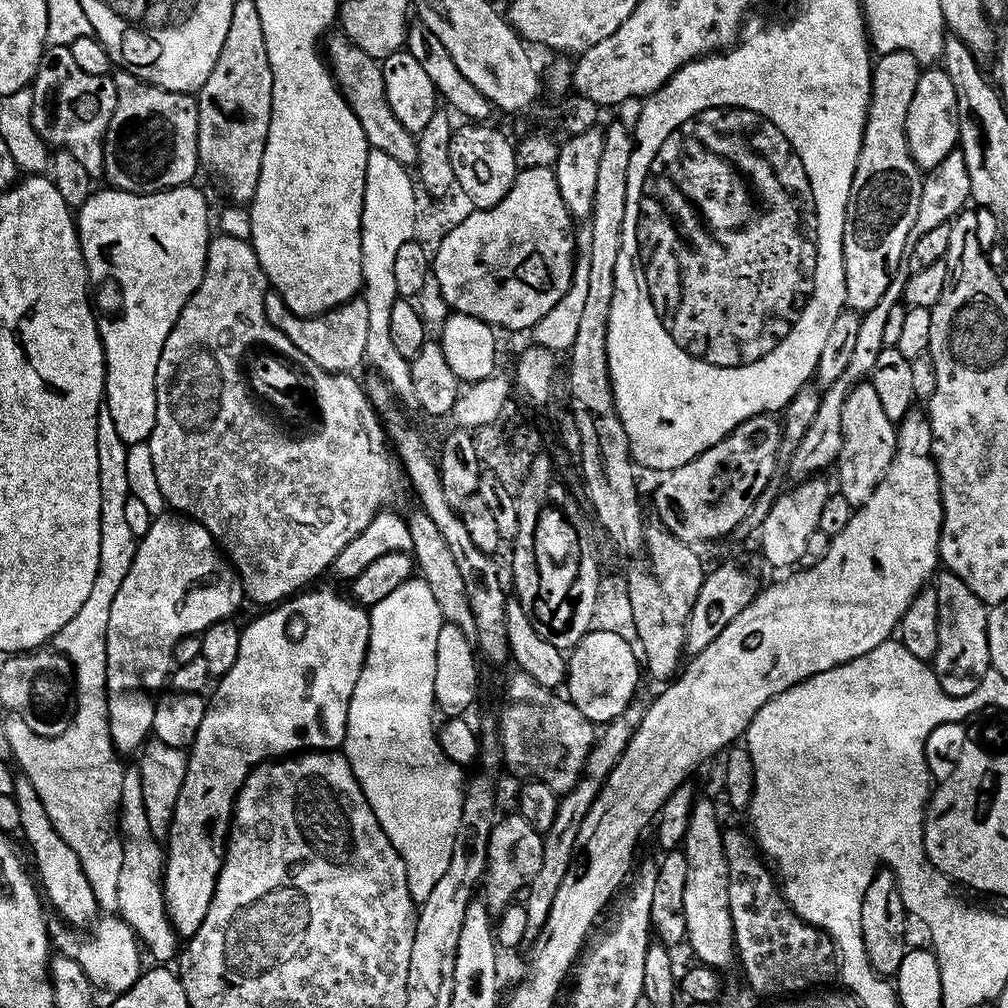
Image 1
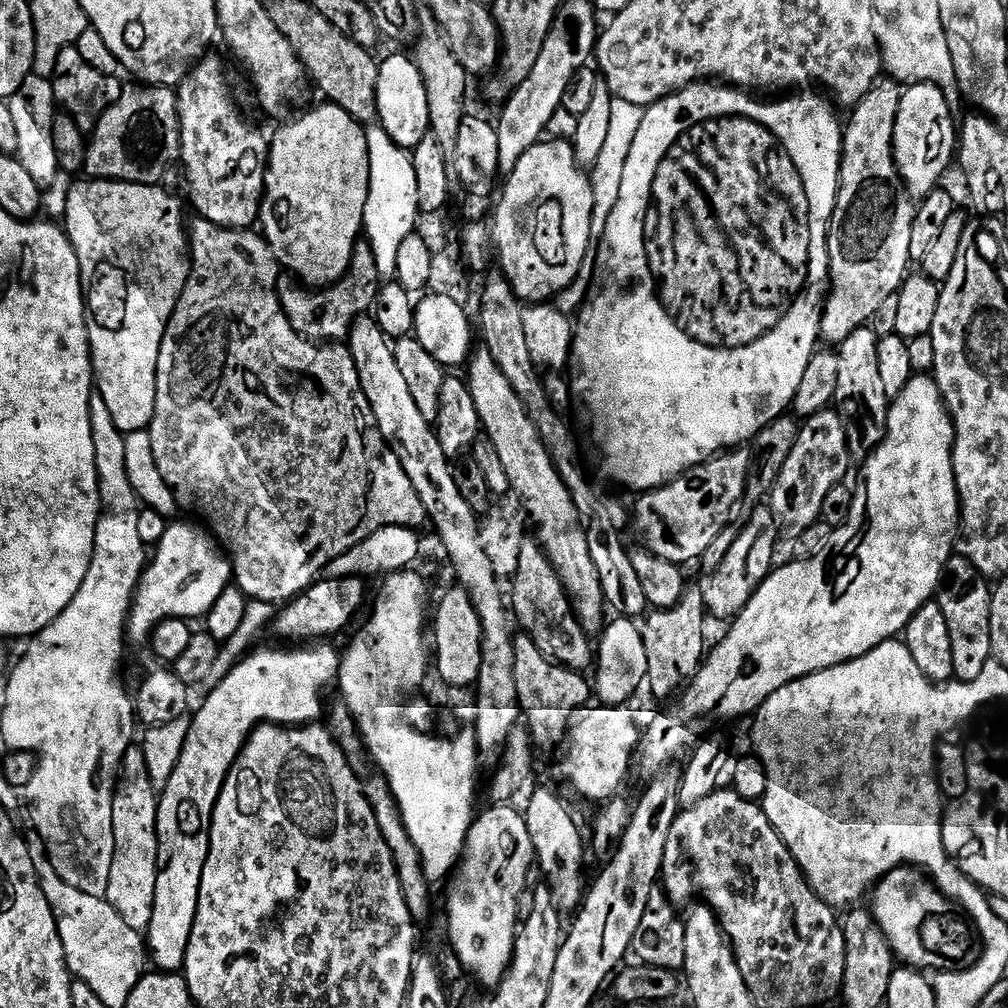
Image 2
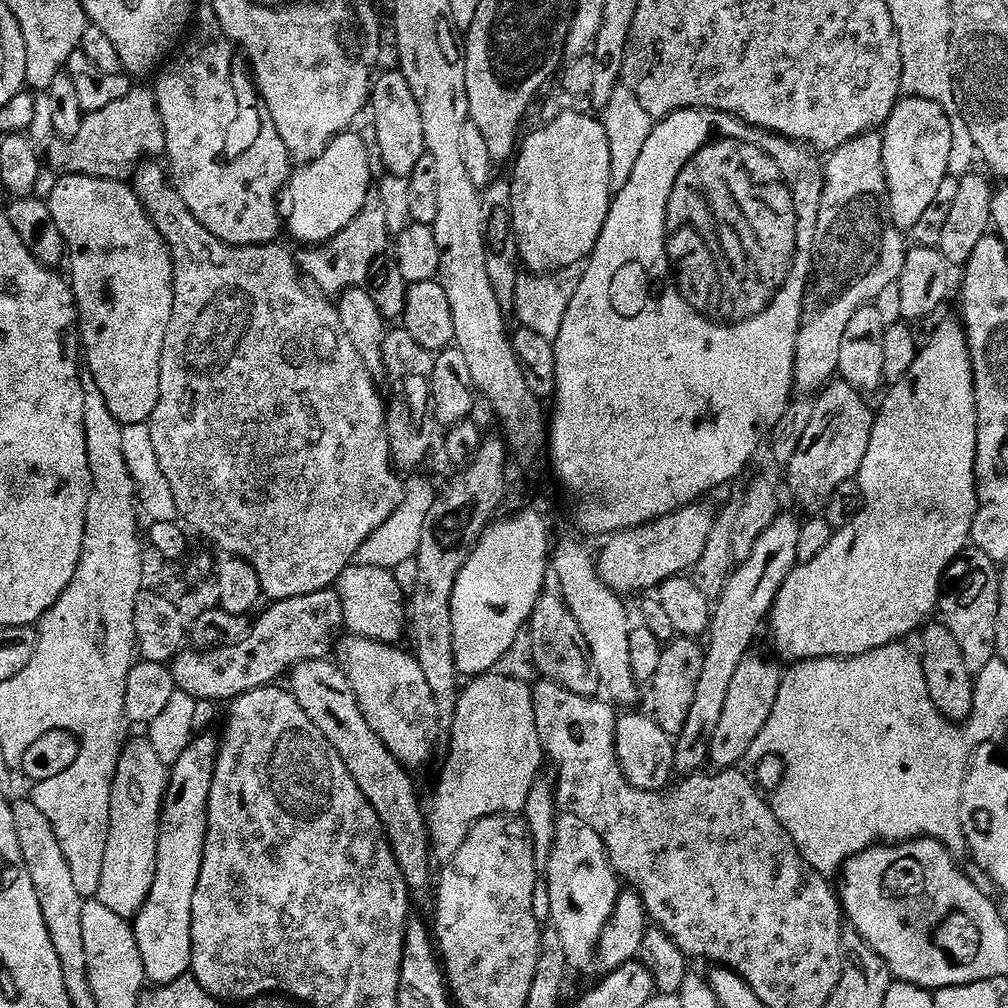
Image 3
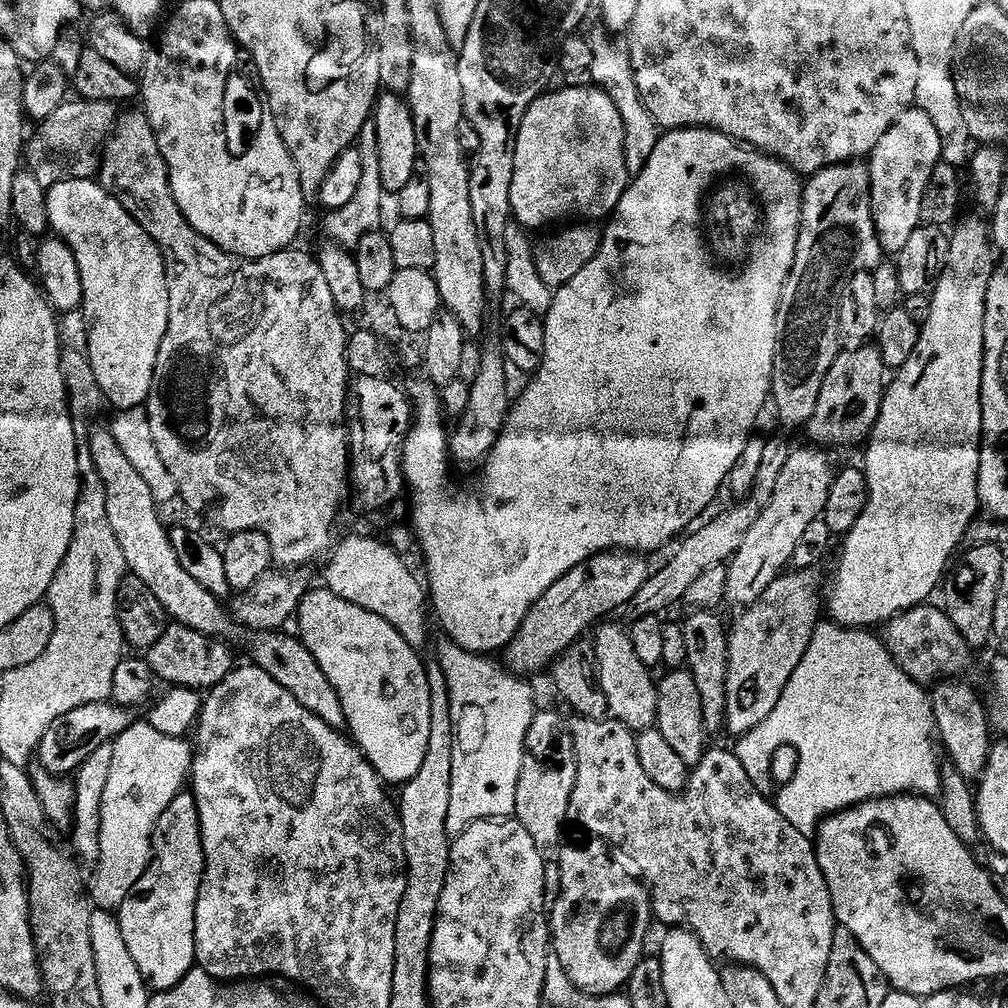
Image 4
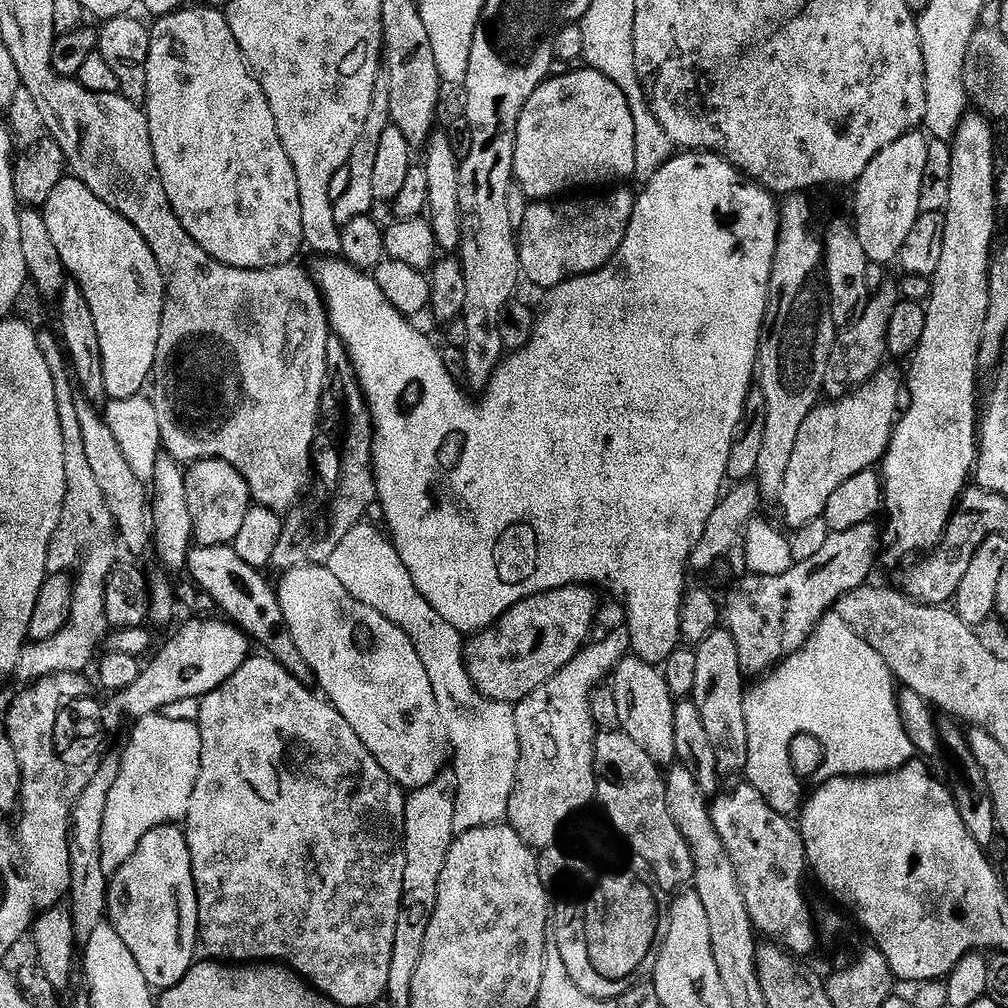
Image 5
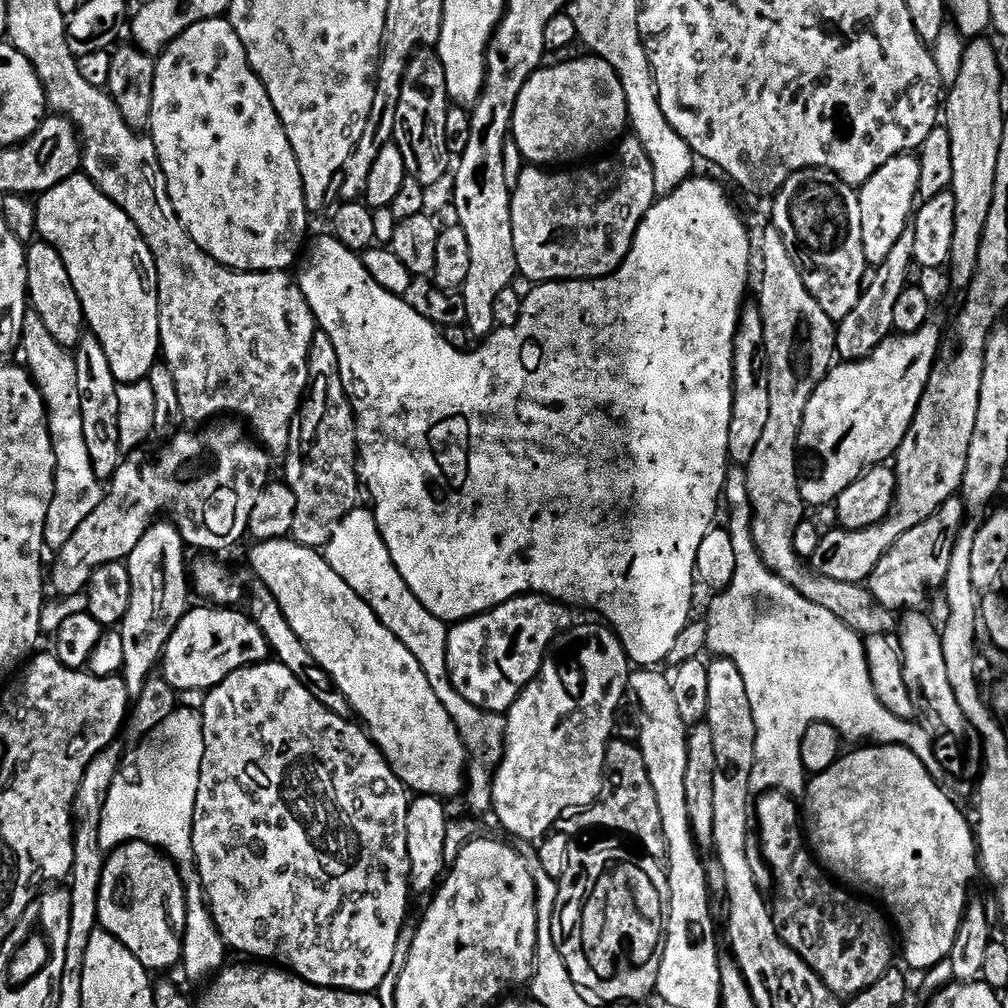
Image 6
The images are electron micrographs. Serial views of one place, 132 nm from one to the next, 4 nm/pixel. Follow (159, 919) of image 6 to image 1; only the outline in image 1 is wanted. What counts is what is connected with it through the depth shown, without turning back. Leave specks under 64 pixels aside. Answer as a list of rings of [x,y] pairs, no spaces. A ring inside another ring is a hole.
[[[328,588],[321,592],[312,591],[316,590],[305,591],[275,605],[265,611],[268,612],[265,616],[258,617],[249,628],[243,629],[238,662],[234,662],[234,670],[215,685],[216,693],[215,688],[211,693],[206,718],[202,718],[198,738],[190,749],[186,782],[182,782],[172,831],[166,840],[164,904],[177,937],[191,938],[198,934],[206,920],[216,893],[216,880],[224,865],[236,798],[252,771],[261,764],[305,752],[343,749],[354,686],[358,686],[368,657],[372,618],[369,609],[347,595],[339,596]]]

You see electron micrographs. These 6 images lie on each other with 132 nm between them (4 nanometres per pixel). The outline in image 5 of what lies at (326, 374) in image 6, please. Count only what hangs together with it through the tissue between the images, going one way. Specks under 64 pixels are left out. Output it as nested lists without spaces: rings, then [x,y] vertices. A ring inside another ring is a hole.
[[[332,334],[328,338],[328,374],[329,381],[324,389],[324,402],[320,410],[320,431],[316,438],[316,447],[314,449],[314,472],[318,477],[318,484],[324,487],[324,506],[328,509],[326,513],[318,522],[320,530],[315,530],[314,527],[310,526],[308,522],[308,516],[301,510],[293,510],[287,513],[286,519],[284,520],[284,529],[282,530],[282,538],[278,538],[278,546],[274,550],[274,558],[272,559],[271,567],[273,569],[280,568],[281,573],[289,572],[291,568],[301,568],[307,564],[319,564],[321,566],[327,565],[328,560],[334,554],[334,550],[338,550],[338,542],[342,542],[342,538],[352,529],[355,524],[361,523],[365,519],[364,516],[368,512],[368,507],[371,504],[375,505],[378,500],[378,493],[376,491],[376,484],[370,484],[370,473],[374,471],[374,465],[372,462],[366,462],[366,454],[372,454],[372,452],[366,452],[366,448],[372,448],[372,437],[374,435],[374,429],[372,426],[372,413],[368,411],[368,405],[360,391],[360,381],[356,379],[354,375],[354,369],[352,367],[352,360],[348,357],[348,348],[340,341],[339,336]]]

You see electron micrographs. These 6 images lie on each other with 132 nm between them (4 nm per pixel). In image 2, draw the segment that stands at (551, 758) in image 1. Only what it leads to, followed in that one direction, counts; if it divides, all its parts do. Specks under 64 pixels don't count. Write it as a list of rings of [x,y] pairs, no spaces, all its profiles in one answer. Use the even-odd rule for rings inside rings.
[[[592,706],[571,725],[570,739],[566,744],[568,757],[560,772],[568,776],[569,782],[590,800],[607,802],[613,799],[628,776],[628,767],[631,764],[633,767],[642,739],[642,728],[636,725],[628,710],[624,706]]]

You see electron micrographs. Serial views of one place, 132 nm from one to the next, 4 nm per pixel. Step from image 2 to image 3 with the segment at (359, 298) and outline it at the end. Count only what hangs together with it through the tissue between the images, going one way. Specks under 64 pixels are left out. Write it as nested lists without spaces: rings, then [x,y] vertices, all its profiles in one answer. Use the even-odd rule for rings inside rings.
[[[372,194],[369,195],[358,218],[354,218],[354,222],[346,226],[346,230],[342,230],[333,240],[327,240],[325,244],[317,244],[311,250],[300,250],[304,252],[297,251],[295,258],[301,273],[313,285],[316,283],[315,287],[325,297],[336,298],[348,288],[367,285],[374,262],[378,257],[385,255],[389,248],[390,233],[386,222],[386,210],[379,195]]]

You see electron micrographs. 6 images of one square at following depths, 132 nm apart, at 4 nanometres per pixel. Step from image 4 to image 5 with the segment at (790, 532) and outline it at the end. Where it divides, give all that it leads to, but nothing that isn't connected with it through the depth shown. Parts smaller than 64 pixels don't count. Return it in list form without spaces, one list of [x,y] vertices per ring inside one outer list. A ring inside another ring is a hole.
[[[888,371],[877,372],[862,387],[828,402],[832,404],[821,403],[802,422],[790,466],[786,466],[784,489],[778,494],[789,529],[821,519],[830,497],[842,482],[854,478],[854,474],[875,469],[883,461],[896,421],[902,415],[902,380]]]

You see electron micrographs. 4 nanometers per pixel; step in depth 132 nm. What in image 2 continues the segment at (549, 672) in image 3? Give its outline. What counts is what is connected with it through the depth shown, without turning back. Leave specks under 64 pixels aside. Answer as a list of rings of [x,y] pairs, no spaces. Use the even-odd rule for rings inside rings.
[[[524,543],[521,558],[518,562],[518,570],[510,585],[512,585],[512,596],[510,592],[511,611],[514,613],[515,619],[516,616],[520,619],[520,624],[524,627],[521,629],[535,642],[538,650],[542,650],[542,654],[546,659],[553,660],[554,663],[562,665],[563,668],[570,668],[578,673],[583,673],[584,668],[591,669],[594,664],[593,641],[581,626],[580,619],[576,617],[576,611],[573,610],[571,602],[568,601],[566,590],[562,586],[554,566],[548,560],[547,553],[544,552],[539,543]]]

